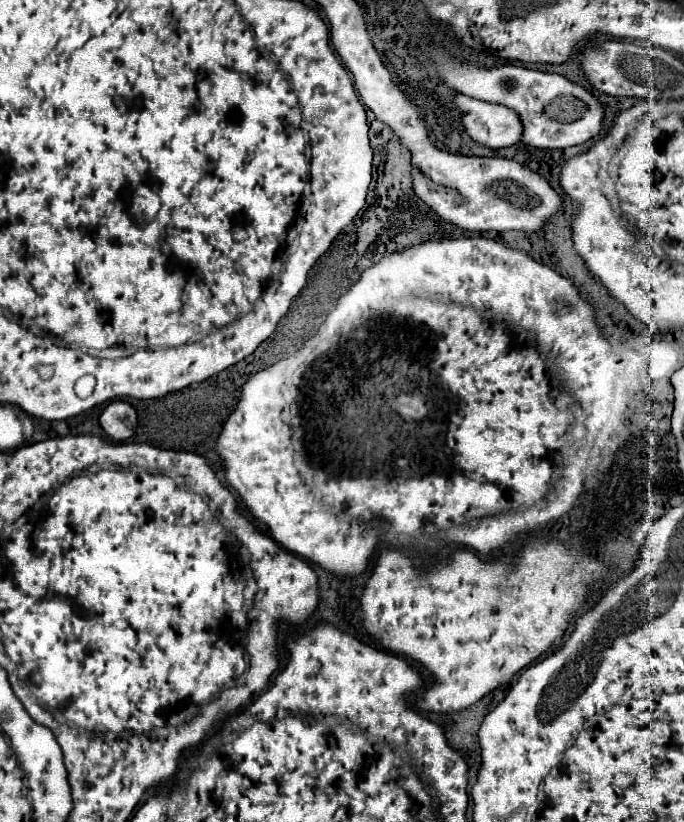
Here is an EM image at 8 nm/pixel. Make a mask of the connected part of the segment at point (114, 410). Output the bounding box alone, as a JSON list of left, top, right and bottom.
[99,401,137,441]

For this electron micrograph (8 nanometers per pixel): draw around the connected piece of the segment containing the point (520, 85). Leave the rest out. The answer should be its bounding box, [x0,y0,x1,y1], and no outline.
[429,49,603,149]

